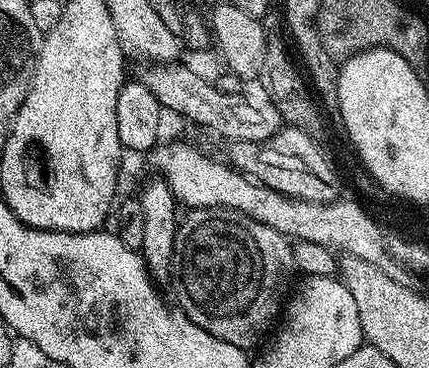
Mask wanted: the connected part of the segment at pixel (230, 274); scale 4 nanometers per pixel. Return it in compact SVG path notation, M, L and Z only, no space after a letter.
M193 210L186 214L189 215L180 219L173 241L171 282L172 285L177 285L180 313L190 318L199 328L203 328L203 332L211 332L211 336L227 340L227 344L235 344L243 351L252 351L252 346L265 333L268 335L271 327L278 321L287 295L294 285L295 263L290 239L275 232L275 228L267 228L267 224L261 224L259 220L253 220L251 216L237 210Z

